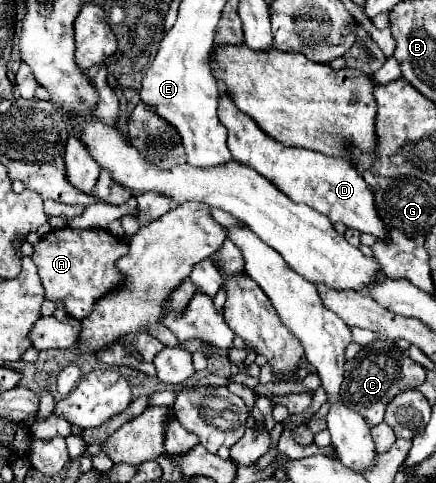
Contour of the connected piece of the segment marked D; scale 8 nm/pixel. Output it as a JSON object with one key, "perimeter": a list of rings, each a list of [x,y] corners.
{"perimeter":[[[229,95],[219,97],[219,119],[229,131],[227,145],[233,153],[233,159],[253,167],[257,173],[267,177],[279,191],[283,191],[291,201],[305,203],[311,209],[329,217],[331,223],[343,223],[361,233],[369,233],[379,241],[387,241],[387,227],[375,211],[375,197],[365,179],[355,171],[347,159],[329,157],[317,151],[307,151],[303,147],[287,147],[269,135],[265,135],[257,123],[241,113]]]}

